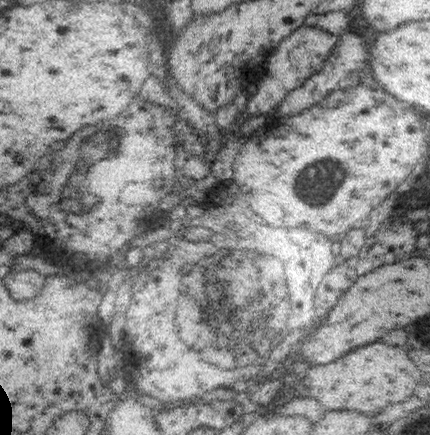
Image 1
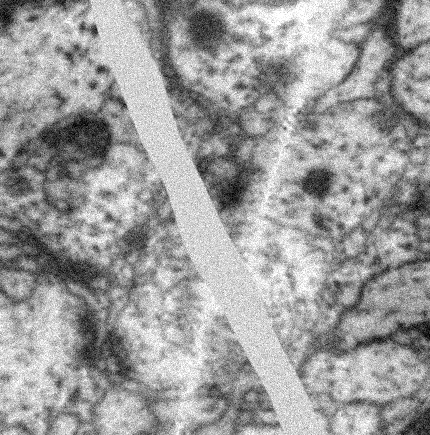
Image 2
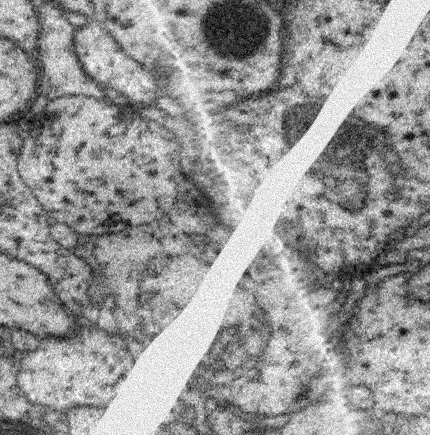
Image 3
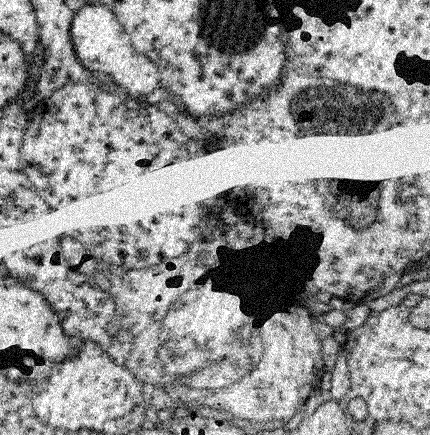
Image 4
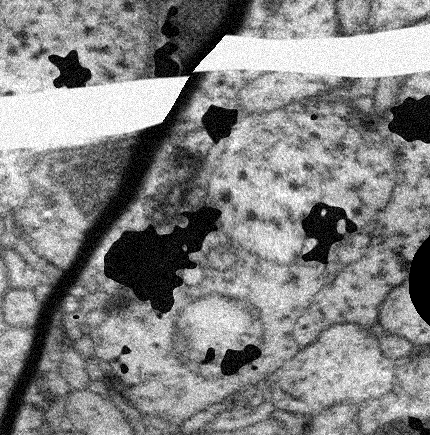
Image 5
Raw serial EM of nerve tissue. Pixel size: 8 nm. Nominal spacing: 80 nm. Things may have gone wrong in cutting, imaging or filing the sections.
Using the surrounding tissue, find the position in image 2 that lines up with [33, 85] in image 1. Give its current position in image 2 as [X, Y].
[33, 81]

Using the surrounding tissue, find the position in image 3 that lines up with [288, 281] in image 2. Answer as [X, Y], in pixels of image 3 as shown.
[141, 277]

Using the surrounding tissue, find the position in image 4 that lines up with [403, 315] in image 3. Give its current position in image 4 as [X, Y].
[395, 340]

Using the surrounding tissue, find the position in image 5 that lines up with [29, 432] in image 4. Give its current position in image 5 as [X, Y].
[404, 409]

